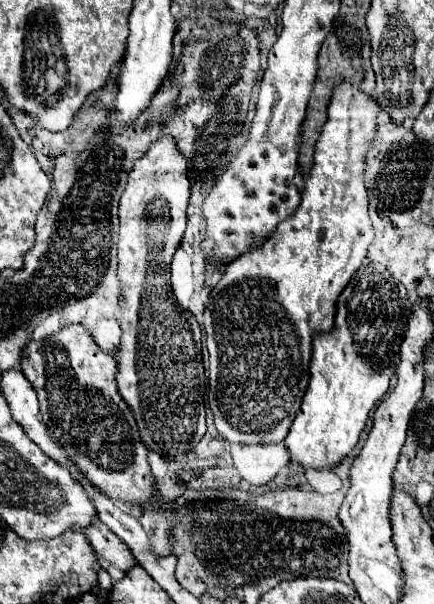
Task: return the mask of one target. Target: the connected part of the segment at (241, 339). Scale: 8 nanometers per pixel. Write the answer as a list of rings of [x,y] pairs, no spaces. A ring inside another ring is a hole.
[[[340,84],[334,88],[332,94],[332,102],[328,106],[328,120],[322,126],[320,138],[316,142],[316,152],[314,152],[314,164],[308,172],[308,176],[304,176],[304,184],[306,190],[302,192],[302,202],[300,208],[296,210],[294,216],[290,216],[288,220],[280,222],[280,228],[276,230],[276,236],[272,236],[272,240],[268,240],[268,244],[264,244],[264,248],[256,248],[256,252],[250,252],[248,256],[242,256],[240,260],[236,260],[236,264],[232,264],[232,268],[228,268],[228,272],[224,272],[224,276],[220,278],[220,282],[216,284],[216,288],[210,292],[210,304],[204,312],[204,328],[206,328],[206,344],[208,344],[208,352],[210,352],[210,410],[214,414],[214,424],[218,434],[228,440],[228,442],[236,442],[236,444],[248,444],[248,446],[256,446],[256,444],[278,444],[286,438],[292,420],[302,404],[302,396],[306,392],[308,386],[308,364],[310,364],[310,356],[312,356],[312,336],[314,332],[330,332],[334,328],[334,316],[336,316],[336,302],[340,298],[340,294],[344,292],[344,288],[348,286],[350,278],[360,270],[364,258],[366,258],[366,250],[374,240],[374,232],[372,232],[372,224],[368,218],[368,192],[364,186],[364,158],[366,152],[370,148],[370,142],[376,136],[376,114],[378,114],[378,104],[370,98],[364,96],[362,92],[358,92],[358,88],[354,88],[352,84]]]

